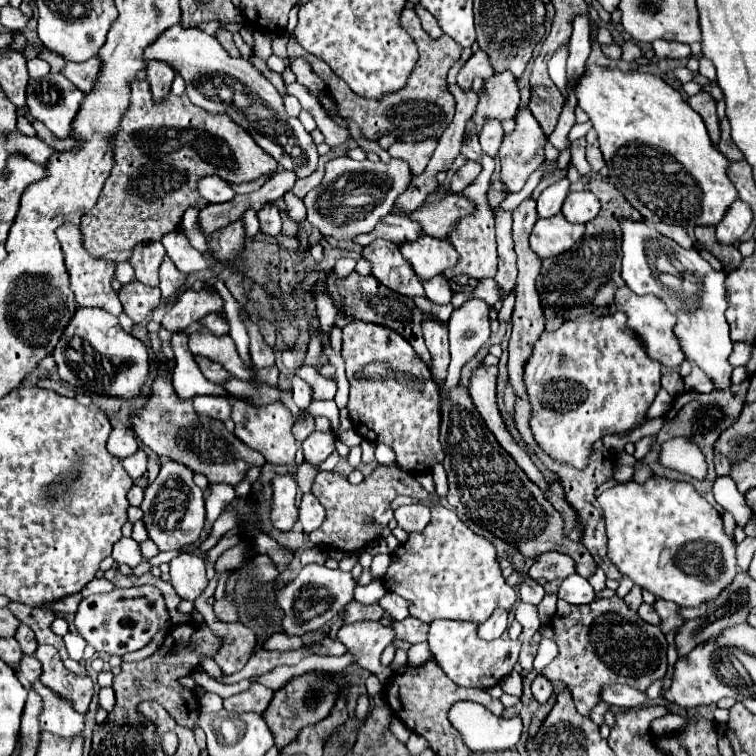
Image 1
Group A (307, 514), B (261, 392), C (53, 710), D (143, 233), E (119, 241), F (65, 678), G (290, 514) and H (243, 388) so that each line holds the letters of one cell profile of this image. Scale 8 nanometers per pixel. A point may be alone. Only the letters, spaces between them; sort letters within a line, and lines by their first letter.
A
B H
C
D E
F
G

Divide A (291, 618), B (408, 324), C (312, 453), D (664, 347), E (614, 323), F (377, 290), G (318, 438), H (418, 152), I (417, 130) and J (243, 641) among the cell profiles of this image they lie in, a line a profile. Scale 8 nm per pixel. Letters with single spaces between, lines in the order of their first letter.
A
B F
C G
D
E
H
I
J

